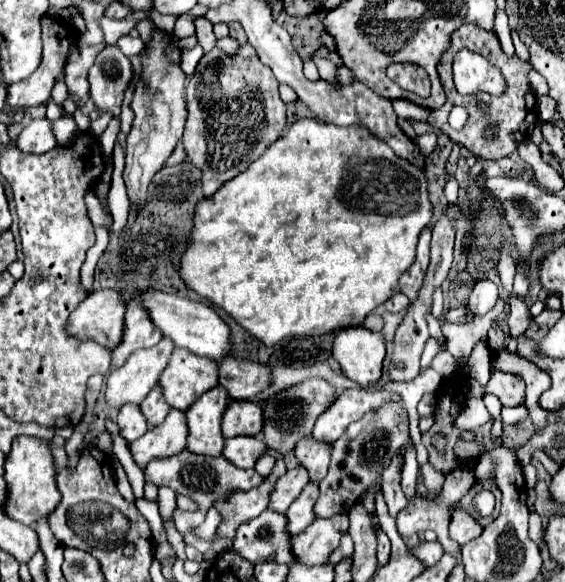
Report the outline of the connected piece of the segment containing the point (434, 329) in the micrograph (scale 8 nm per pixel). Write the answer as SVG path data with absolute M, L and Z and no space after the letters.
M430 312L426 315L426 319L428 322L428 329L429 329L430 336L438 340L438 342L441 345L441 348L445 350L446 340L442 334L438 321L433 317L433 315Z

